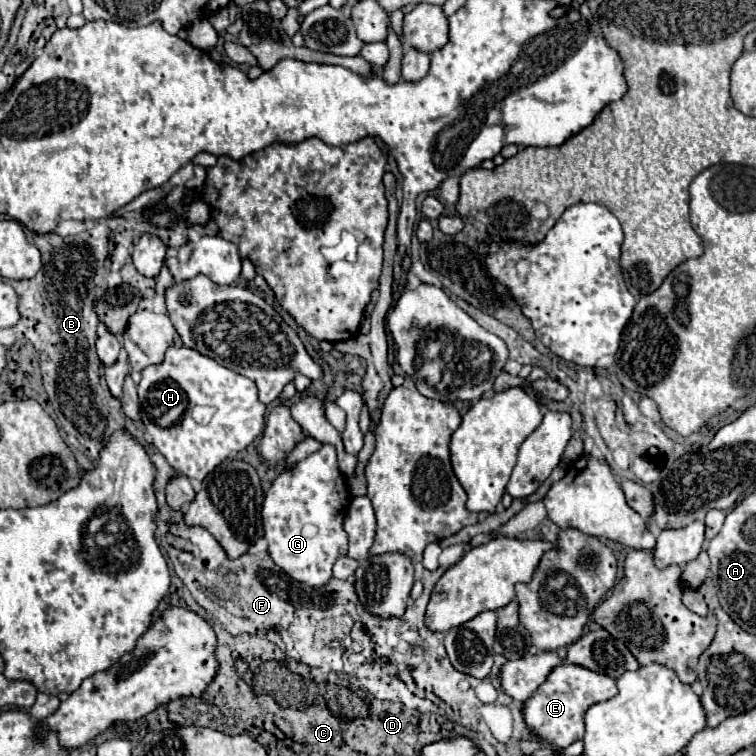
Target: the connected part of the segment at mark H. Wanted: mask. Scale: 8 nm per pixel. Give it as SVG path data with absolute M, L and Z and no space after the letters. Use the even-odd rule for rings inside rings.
M182 343L172 345L166 351L166 357L162 363L148 365L142 371L142 381L138 383L138 395L140 395L142 423L146 427L146 435L152 437L152 445L166 457L166 461L178 473L184 473L190 479L202 481L230 453L242 451L244 447L252 445L264 431L266 405L260 403L260 399L258 399L256 383L220 363L216 363L214 359L208 359L206 355L200 355L198 351L184 347ZM194 405L212 405L218 409L218 413L214 413L214 417L208 425L198 425L192 419Z

